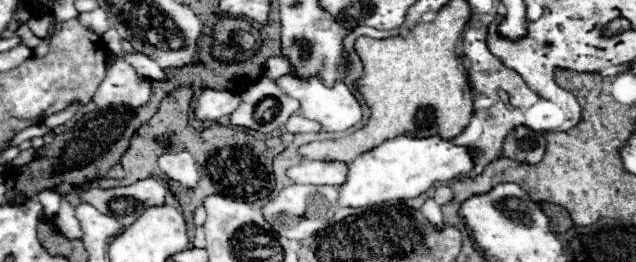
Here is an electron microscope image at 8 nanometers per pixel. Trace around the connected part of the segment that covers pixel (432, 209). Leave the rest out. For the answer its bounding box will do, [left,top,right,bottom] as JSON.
[422,199,444,231]

